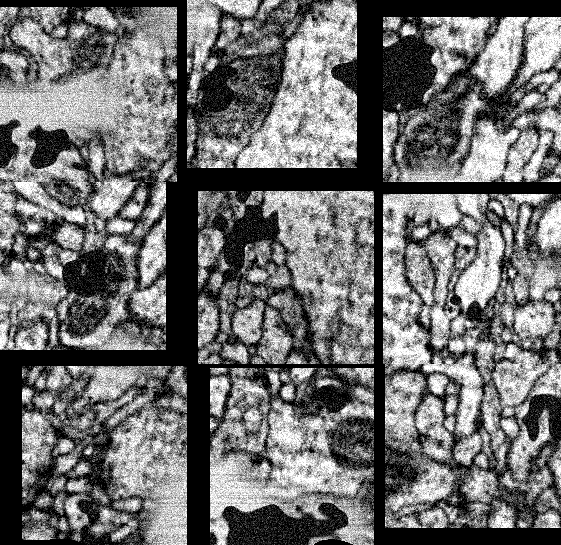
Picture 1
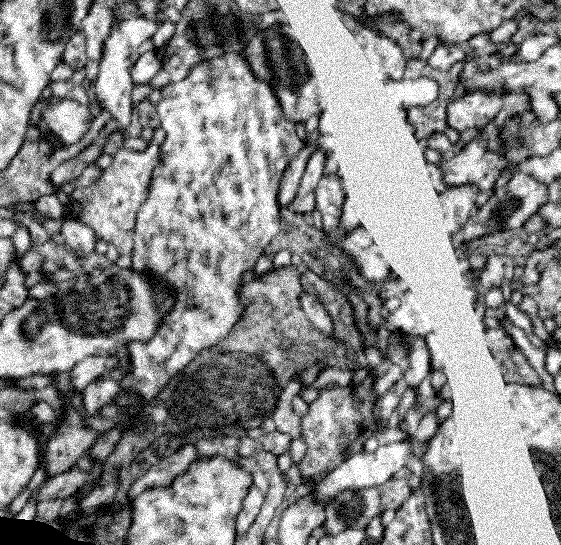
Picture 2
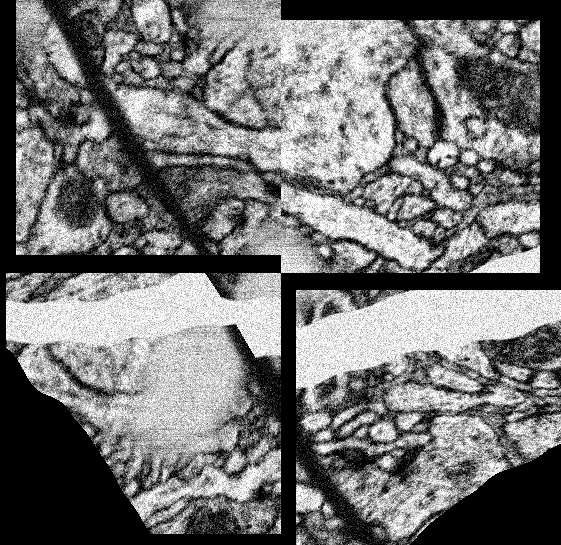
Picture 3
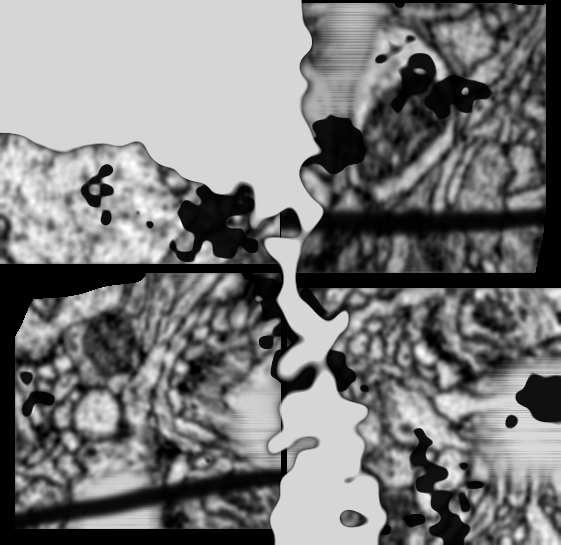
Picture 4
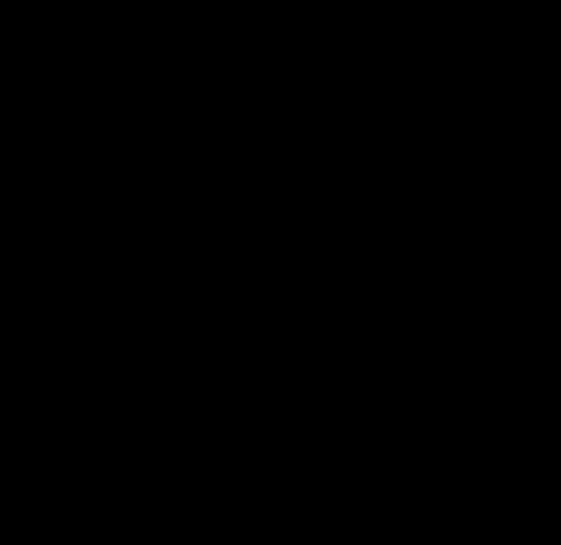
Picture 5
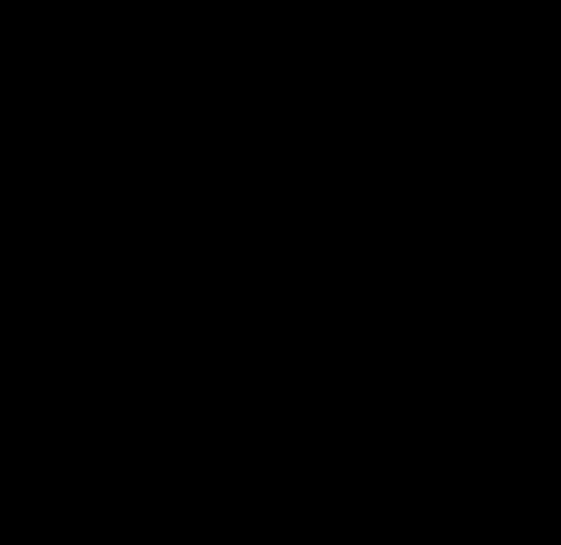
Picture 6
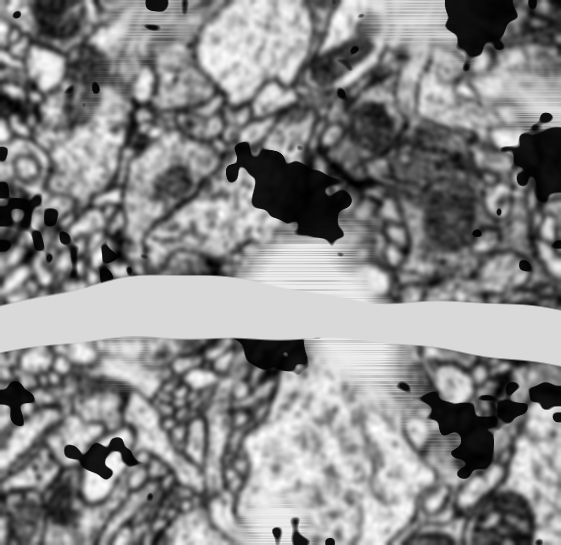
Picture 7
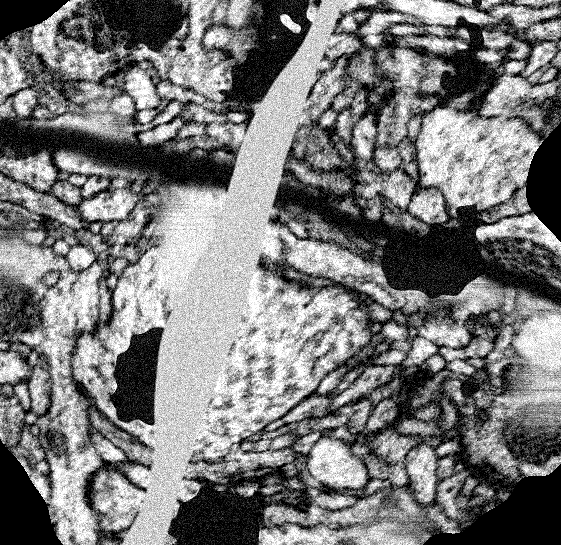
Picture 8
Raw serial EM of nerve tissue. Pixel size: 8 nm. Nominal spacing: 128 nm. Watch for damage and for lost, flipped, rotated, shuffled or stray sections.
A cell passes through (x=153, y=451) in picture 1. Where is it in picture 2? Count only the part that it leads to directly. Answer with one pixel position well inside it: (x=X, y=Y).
(x=538, y=79)

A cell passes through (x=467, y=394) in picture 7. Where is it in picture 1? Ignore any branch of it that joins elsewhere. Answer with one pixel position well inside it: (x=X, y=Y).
(x=537, y=318)

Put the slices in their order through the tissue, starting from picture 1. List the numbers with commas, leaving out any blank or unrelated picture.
1, 2, 3, 8, 4, 7

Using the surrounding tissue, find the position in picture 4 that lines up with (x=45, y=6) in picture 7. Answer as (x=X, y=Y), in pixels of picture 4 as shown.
(x=96, y=338)

